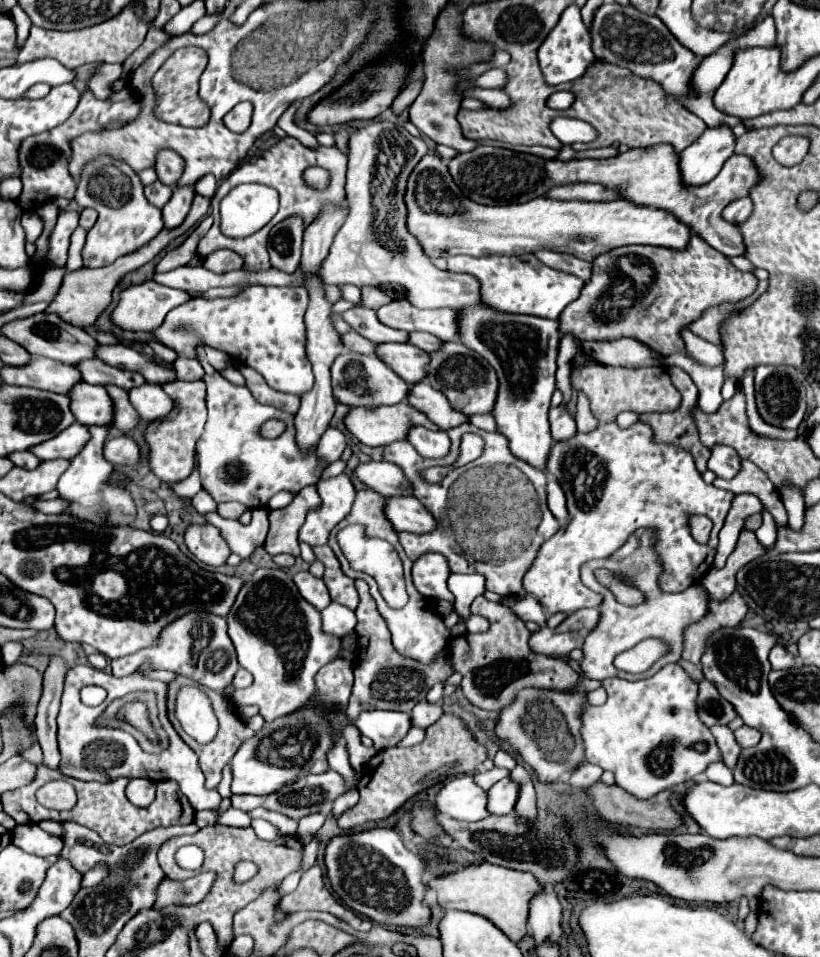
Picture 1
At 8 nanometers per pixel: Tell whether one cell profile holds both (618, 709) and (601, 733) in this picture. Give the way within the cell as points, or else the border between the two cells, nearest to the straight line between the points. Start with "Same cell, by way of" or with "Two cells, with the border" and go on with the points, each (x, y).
Same cell, by way of (603, 722)

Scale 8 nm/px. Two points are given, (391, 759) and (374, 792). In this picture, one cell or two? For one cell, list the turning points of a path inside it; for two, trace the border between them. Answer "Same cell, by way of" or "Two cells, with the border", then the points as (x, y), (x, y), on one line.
Same cell, by way of (377, 775)

